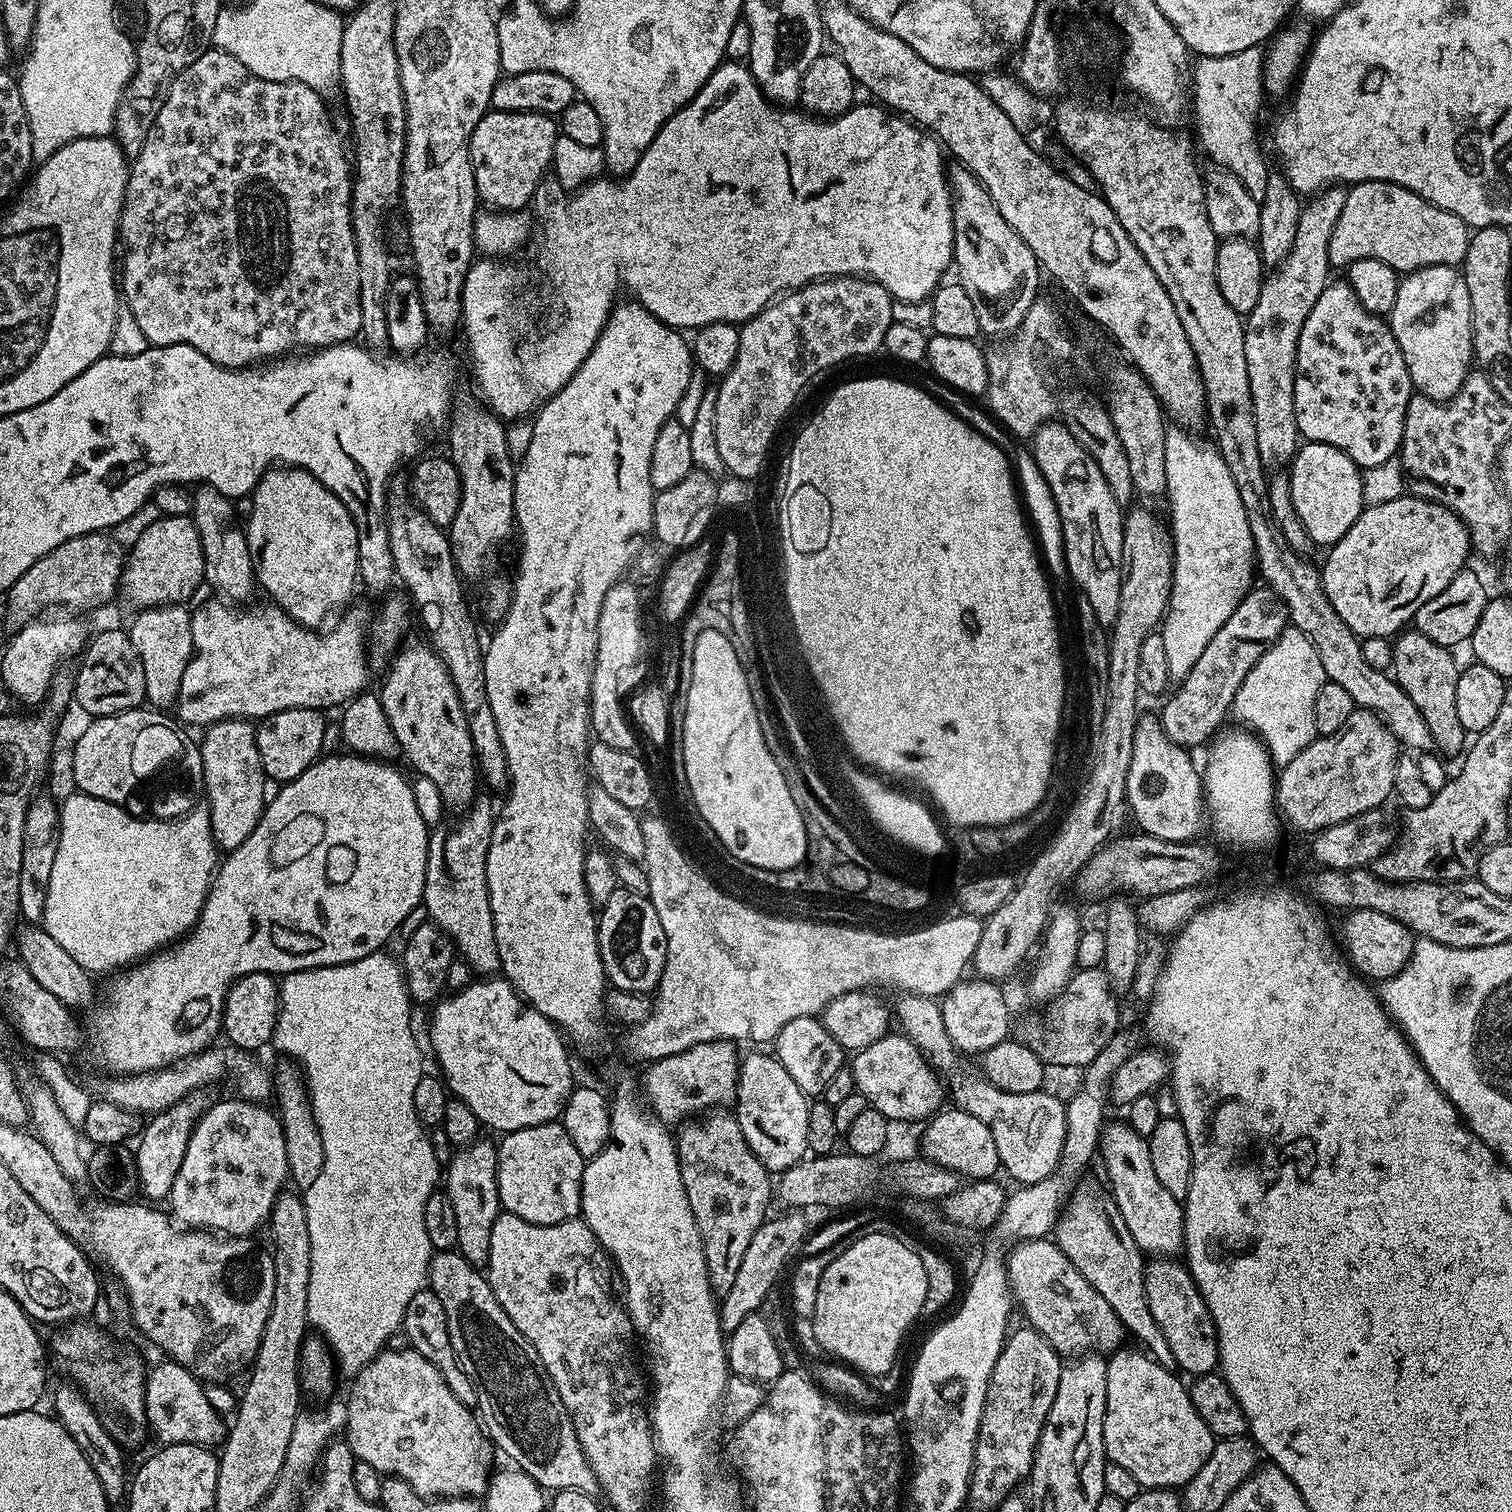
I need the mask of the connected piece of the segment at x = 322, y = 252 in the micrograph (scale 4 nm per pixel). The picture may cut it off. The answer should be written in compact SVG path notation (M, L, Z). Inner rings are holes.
M219 50L204 52L173 78L168 91L164 93L158 118L154 118L150 134L146 134L146 146L142 146L142 154L134 157L128 169L128 185L118 233L122 241L122 300L138 322L142 337L148 340L149 345L157 348L175 344L194 346L194 350L198 350L198 354L206 354L210 362L239 370L287 353L284 351L295 344L327 346L343 344L360 336L360 279L356 239L352 229L353 173L350 171L349 153L348 156L344 153L344 144L328 121L324 99L321 93L305 84L270 82L266 78L258 78L258 74L246 70L238 58ZM304 291L312 292L312 328L308 328L304 320L292 320L289 324L279 320L279 316L288 312L288 299Z

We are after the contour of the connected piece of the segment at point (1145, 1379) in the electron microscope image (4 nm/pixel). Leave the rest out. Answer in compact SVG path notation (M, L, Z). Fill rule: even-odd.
M1129 1346L1121 1347L1107 1357L1106 1406L1104 1407L1104 1454L1137 1479L1144 1490L1180 1490L1202 1470L1210 1458L1217 1437L1202 1422L1186 1384L1171 1368L1163 1368L1147 1351L1135 1352Z

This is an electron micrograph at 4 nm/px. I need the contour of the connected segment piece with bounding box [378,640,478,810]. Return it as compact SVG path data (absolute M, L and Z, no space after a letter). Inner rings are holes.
M416 640L406 645L393 658L378 695L402 756L436 787L450 807L456 808L452 810L469 807L477 795L475 750L454 682L431 643Z

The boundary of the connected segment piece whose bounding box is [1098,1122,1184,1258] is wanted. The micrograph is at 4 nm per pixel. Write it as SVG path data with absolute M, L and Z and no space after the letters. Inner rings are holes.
M1126 1122L1111 1124L1103 1129L1098 1151L1101 1157L1104 1155L1104 1168L1112 1183L1110 1195L1116 1201L1141 1253L1151 1254L1156 1258L1175 1257L1184 1247L1183 1203L1176 1200L1174 1194L1167 1192L1154 1175L1147 1139L1136 1133Z

